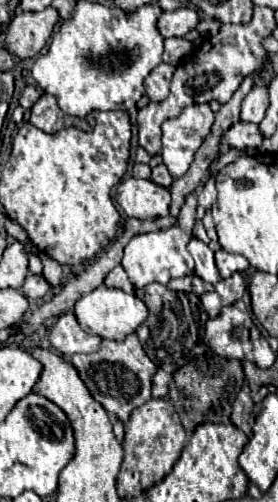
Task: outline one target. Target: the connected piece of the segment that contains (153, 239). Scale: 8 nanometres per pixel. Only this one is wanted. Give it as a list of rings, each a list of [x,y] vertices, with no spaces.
[[[170,226],[166,230],[134,236],[126,244],[124,256],[122,256],[122,268],[126,270],[130,282],[136,288],[144,288],[152,282],[168,284],[172,278],[182,278],[182,276],[194,274],[194,262],[192,262],[192,256],[188,254],[190,238],[192,238],[192,234],[184,232],[180,226]]]

